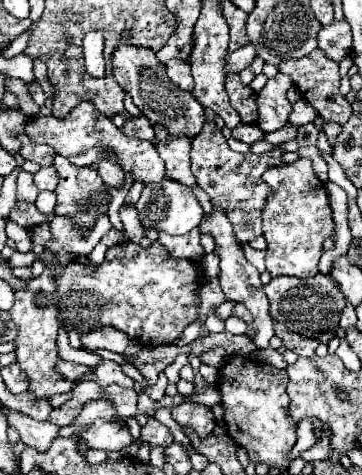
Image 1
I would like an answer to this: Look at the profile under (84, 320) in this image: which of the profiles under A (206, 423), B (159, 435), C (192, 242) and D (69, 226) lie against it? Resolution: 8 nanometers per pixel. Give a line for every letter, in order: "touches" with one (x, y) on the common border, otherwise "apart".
A: apart
B: apart
C: touches (173, 256)
D: touches (56, 258)

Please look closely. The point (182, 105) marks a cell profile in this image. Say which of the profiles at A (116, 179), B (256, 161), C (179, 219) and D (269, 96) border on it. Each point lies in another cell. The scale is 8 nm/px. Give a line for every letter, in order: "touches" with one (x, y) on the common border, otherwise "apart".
A: apart
B: touches (199, 131)
C: apart
D: apart

